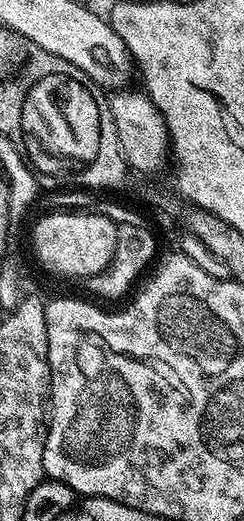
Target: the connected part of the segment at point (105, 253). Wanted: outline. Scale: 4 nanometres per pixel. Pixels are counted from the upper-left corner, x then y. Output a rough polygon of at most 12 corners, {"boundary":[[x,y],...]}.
{"boundary":[[44,215],[32,227],[40,263],[87,281],[114,257],[104,215]]}

